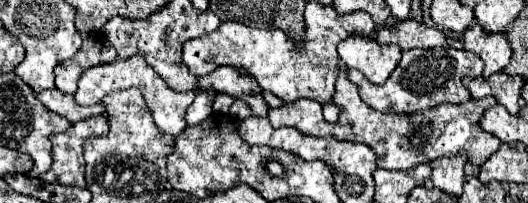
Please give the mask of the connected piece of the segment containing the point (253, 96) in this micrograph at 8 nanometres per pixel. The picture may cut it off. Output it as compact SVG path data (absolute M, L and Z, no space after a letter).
M220 67L208 77L198 79L198 89L216 89L220 93L228 93L234 99L244 99L250 107L254 107L254 115L264 117L268 113L268 105L260 101L260 85L256 85L254 77L244 77L236 73L234 67Z

